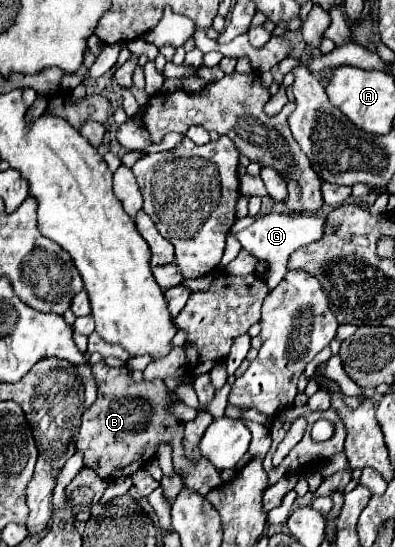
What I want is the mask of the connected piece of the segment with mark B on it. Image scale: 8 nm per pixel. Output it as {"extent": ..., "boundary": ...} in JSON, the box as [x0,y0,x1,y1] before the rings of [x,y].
{"extent":[75,360,221,496],"boundary":[[[103,360],[99,364],[93,366],[93,376],[95,376],[95,384],[97,384],[97,400],[93,402],[93,406],[89,410],[85,410],[83,414],[83,424],[81,424],[81,430],[79,430],[79,436],[77,436],[77,442],[75,442],[75,448],[77,452],[81,454],[83,452],[83,458],[85,458],[85,466],[95,470],[103,480],[115,480],[119,478],[125,470],[127,474],[131,476],[133,472],[137,472],[139,468],[143,468],[145,464],[151,462],[153,458],[153,452],[157,448],[157,444],[161,440],[169,440],[173,444],[173,452],[175,452],[175,468],[177,470],[185,470],[185,486],[187,488],[193,488],[197,490],[199,494],[207,496],[209,490],[217,488],[221,484],[221,476],[219,472],[213,468],[213,464],[207,460],[207,458],[199,458],[195,460],[191,466],[185,466],[183,468],[183,462],[191,462],[185,452],[183,452],[183,422],[177,420],[173,414],[165,412],[165,404],[169,404],[171,400],[171,394],[169,394],[169,388],[163,384],[163,380],[151,380],[151,382],[133,382],[131,378],[131,372],[125,368],[125,366],[119,366],[119,368],[109,368]]]}

